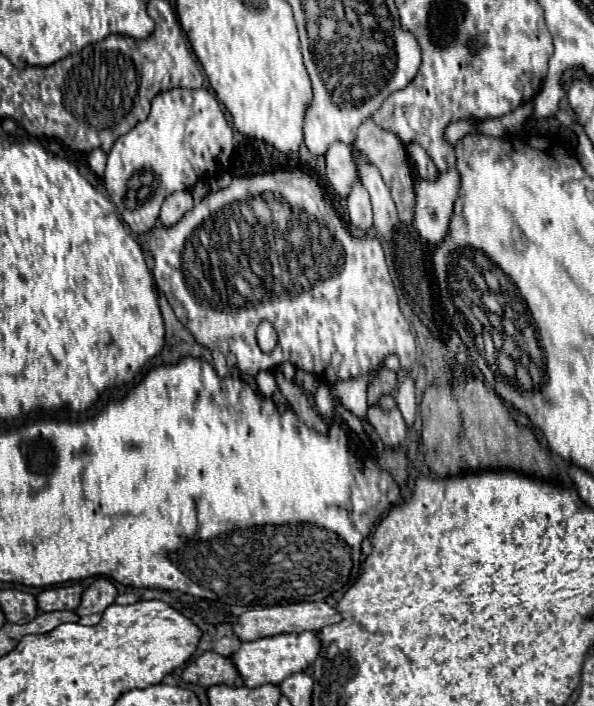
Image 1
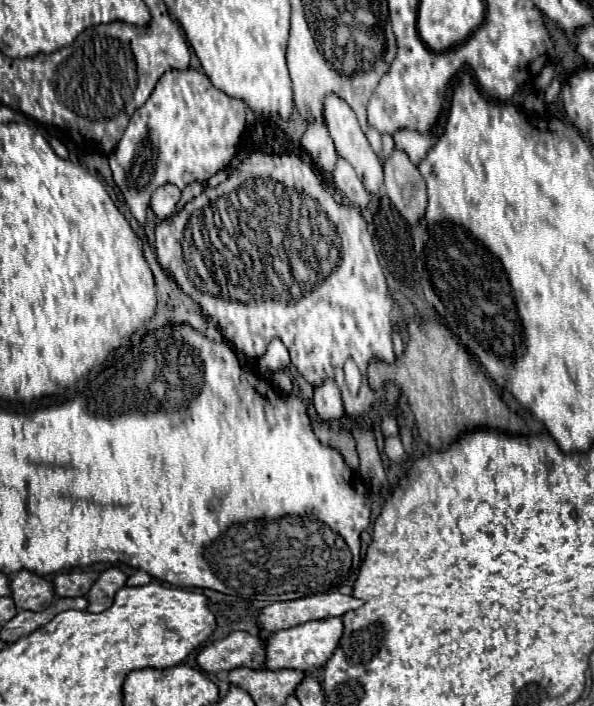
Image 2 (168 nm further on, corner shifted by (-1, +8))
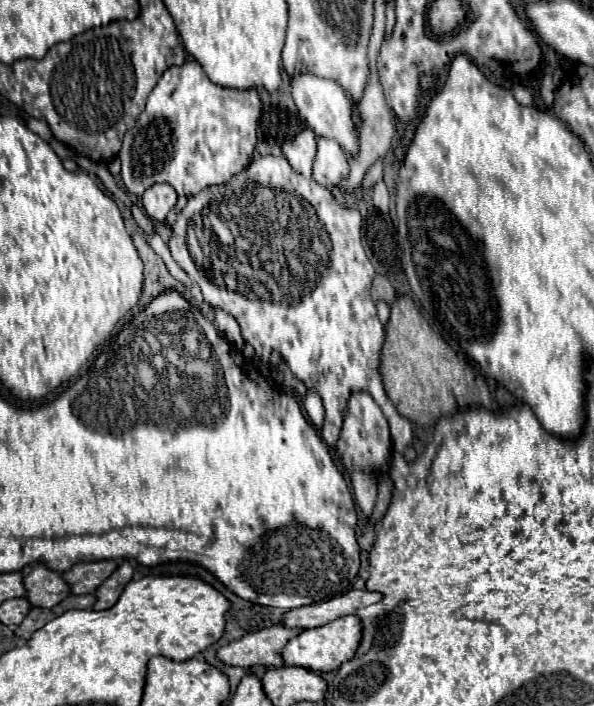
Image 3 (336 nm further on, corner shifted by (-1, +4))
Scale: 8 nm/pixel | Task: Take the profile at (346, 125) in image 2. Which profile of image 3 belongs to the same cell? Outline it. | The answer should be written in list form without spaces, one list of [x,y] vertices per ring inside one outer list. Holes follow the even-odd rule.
[[[299,74],[291,78],[291,88],[293,88],[293,100],[297,104],[299,114],[307,120],[307,124],[315,130],[315,134],[335,140],[349,158],[357,158],[359,156],[359,132],[355,128],[357,124],[355,110],[351,106],[351,100],[345,96],[343,88],[339,88],[335,80],[327,80],[327,78],[319,78],[311,74]]]

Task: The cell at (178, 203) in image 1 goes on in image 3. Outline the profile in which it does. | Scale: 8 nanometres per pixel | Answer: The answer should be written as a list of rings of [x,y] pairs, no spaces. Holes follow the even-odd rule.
[[[153,184],[141,198],[145,212],[151,220],[163,224],[165,216],[177,202],[177,192],[169,184]]]

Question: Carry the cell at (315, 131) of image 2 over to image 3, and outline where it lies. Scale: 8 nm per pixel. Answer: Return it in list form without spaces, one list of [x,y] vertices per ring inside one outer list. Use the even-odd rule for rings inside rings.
[[[305,128],[293,140],[283,142],[281,148],[283,148],[283,156],[299,174],[303,174],[305,178],[313,176],[313,162],[317,154],[317,134],[311,128]]]

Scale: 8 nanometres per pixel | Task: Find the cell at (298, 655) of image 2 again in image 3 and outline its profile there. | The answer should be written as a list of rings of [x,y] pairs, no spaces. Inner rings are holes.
[[[343,616],[325,626],[303,630],[301,634],[297,634],[285,644],[281,656],[285,666],[299,666],[299,668],[307,668],[317,674],[323,674],[323,672],[335,672],[339,664],[351,660],[357,646],[359,646],[359,618]]]

